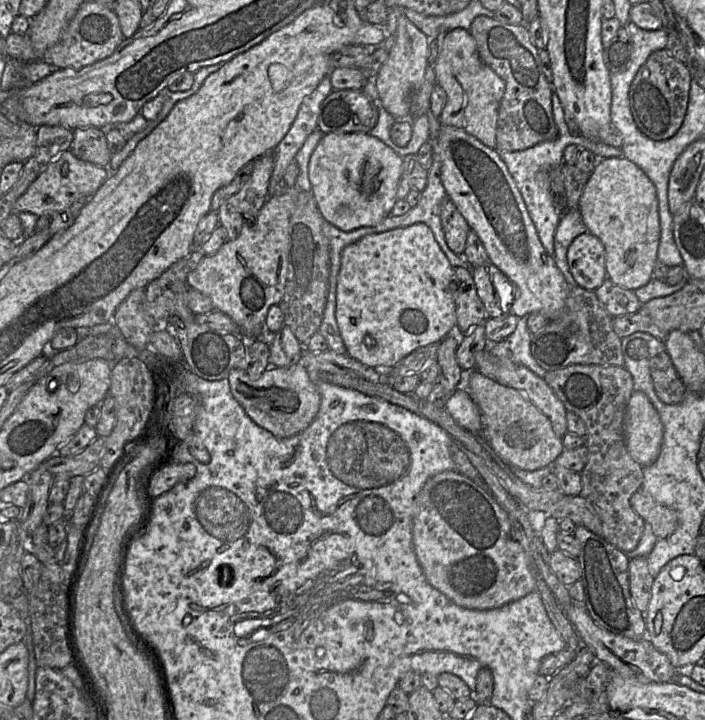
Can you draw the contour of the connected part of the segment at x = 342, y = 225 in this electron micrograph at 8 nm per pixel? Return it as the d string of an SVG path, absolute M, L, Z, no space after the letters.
M369 133L324 134L308 168L311 192L321 216L342 231L375 226L390 215L397 199L403 158Z

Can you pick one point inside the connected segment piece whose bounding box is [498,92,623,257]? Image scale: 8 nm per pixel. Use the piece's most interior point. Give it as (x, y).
(529, 168)

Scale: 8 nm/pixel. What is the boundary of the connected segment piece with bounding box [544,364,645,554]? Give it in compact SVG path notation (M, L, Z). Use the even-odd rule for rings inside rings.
M572 364L565 368L546 373L545 382L554 391L569 412L580 417L586 425L588 460L581 471L582 491L580 496L591 502L601 520L602 537L624 553L632 552L638 545L644 531L645 521L630 504L632 495L639 491L643 483L643 466L628 452L624 436L624 417L633 389L633 377L624 367L614 365Z

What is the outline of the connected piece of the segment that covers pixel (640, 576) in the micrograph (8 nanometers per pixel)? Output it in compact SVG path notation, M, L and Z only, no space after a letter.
M646 557L629 560L629 589L634 604L642 613L646 613L651 598L653 577L648 569Z

